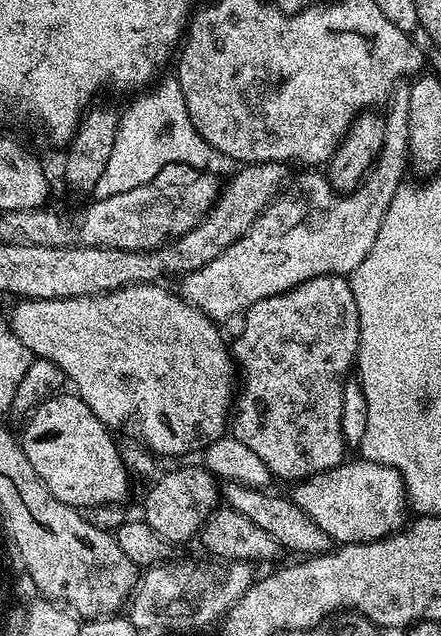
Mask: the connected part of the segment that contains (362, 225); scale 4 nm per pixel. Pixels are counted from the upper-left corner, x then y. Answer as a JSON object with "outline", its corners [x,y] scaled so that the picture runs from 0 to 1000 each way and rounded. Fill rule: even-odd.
{"outline":[[[905,131],[893,135],[893,146],[873,173],[875,204],[871,206],[871,231],[862,237],[846,266],[830,274],[830,283],[810,297],[785,302],[748,292],[748,285],[728,270],[694,269],[687,278],[655,286],[612,322],[590,336],[567,360],[506,395],[481,414],[472,414],[454,426],[435,426],[410,437],[408,465],[429,480],[444,481],[454,491],[488,508],[506,508],[519,498],[556,494],[590,470],[608,470],[617,464],[651,461],[692,442],[719,436],[751,432],[791,432],[844,395],[844,382],[853,382],[853,369],[862,369],[862,351],[871,351],[871,338],[898,307],[898,300],[916,289],[918,272],[925,272],[925,143],[927,132]]]}

